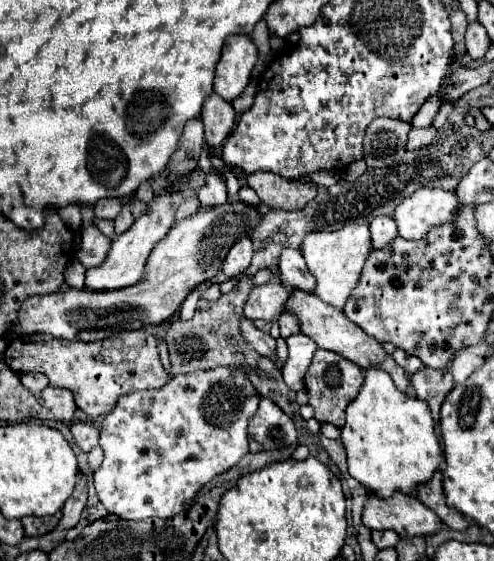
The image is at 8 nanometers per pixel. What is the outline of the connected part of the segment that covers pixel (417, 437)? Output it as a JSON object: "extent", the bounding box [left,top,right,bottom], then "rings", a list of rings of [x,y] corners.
{"extent":[341,368,443,496],"rings":[[[377,368],[365,370],[357,398],[347,406],[347,424],[341,428],[341,442],[347,450],[349,474],[379,496],[391,496],[397,490],[411,494],[443,462],[427,402],[397,390],[391,376]]]}

